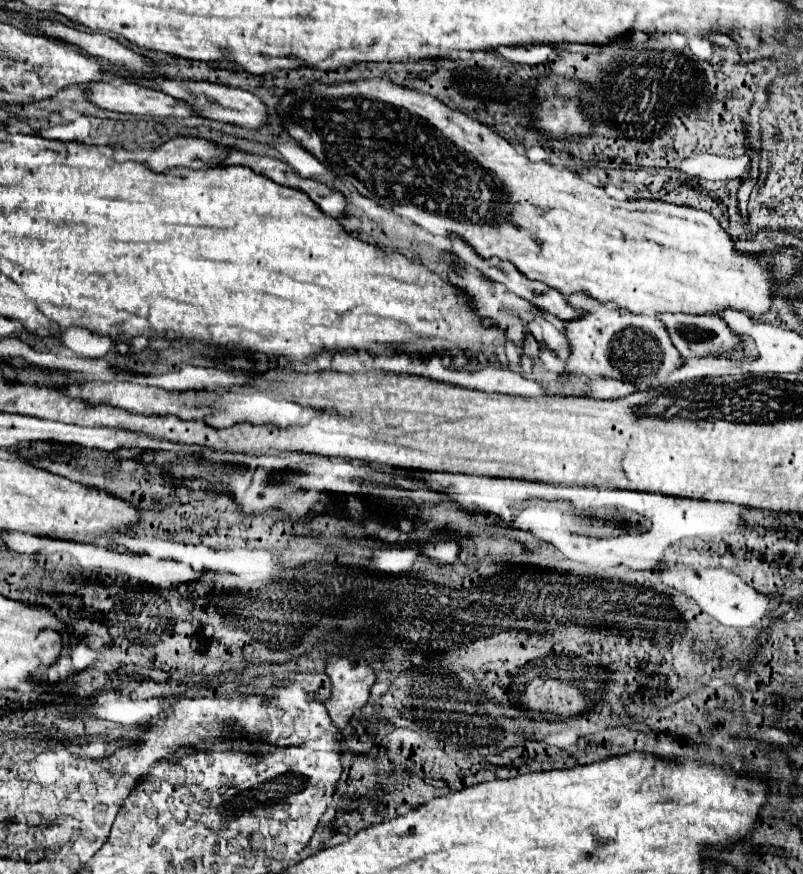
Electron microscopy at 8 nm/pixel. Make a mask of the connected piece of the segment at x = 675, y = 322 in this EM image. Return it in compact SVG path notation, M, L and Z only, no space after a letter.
M660 314L658 318L666 324L674 346L684 358L718 358L742 346L740 336L716 316Z

